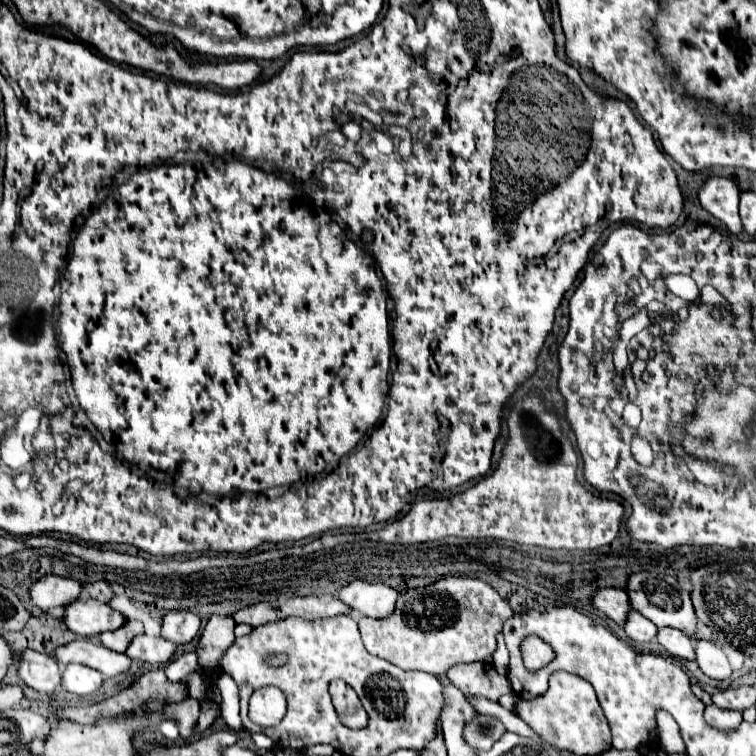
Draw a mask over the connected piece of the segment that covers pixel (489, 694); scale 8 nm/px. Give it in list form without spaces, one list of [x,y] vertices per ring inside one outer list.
[[[473,662],[473,664],[459,664],[447,672],[451,684],[455,684],[461,692],[485,696],[493,702],[499,700],[501,694],[509,694],[511,686],[507,678],[495,674],[491,662]]]

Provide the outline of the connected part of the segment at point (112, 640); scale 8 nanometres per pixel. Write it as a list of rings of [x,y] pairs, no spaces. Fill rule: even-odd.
[[[127,620],[125,626],[121,626],[119,630],[103,632],[99,638],[105,648],[115,650],[115,652],[125,652],[127,646],[131,644],[131,640],[139,634],[143,634],[143,624],[139,620]]]

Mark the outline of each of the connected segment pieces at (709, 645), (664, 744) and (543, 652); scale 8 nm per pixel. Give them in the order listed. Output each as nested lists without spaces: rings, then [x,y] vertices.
[[[699,640],[695,654],[697,654],[697,664],[705,676],[713,680],[727,680],[731,676],[729,660],[715,642]]]
[[[659,710],[657,726],[659,726],[661,748],[667,754],[683,754],[683,748],[681,748],[683,740],[681,740],[681,734],[679,734],[679,726],[669,714],[665,714],[665,710]]]
[[[529,634],[521,646],[521,658],[523,658],[523,666],[527,666],[527,670],[539,670],[555,658],[555,652],[539,636]]]

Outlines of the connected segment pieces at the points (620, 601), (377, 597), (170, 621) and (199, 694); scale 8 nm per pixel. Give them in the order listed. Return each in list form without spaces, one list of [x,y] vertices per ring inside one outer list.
[[[601,588],[593,596],[593,604],[621,626],[627,622],[627,614],[631,612],[629,594],[623,588]]]
[[[355,580],[337,592],[337,598],[343,600],[349,608],[371,618],[385,618],[395,610],[399,592],[381,582]]]
[[[175,610],[175,612],[169,612],[163,618],[161,636],[169,642],[185,644],[185,642],[191,642],[197,636],[199,628],[201,628],[201,616],[199,614]]]
[[[196,672],[189,674],[188,692],[190,697],[201,700],[206,697],[206,685],[202,681],[202,677]]]

